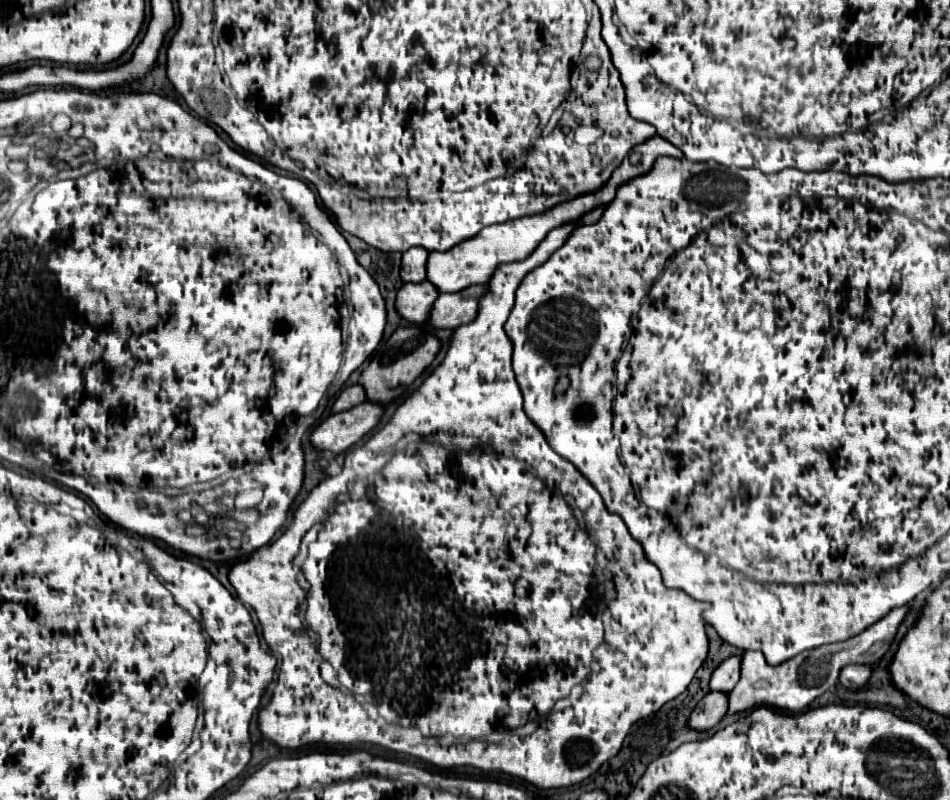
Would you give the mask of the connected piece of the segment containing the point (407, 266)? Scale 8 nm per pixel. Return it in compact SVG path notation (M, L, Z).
M411 247L403 253L401 263L401 279L411 283L421 283L427 279L427 255L429 251L423 247Z

